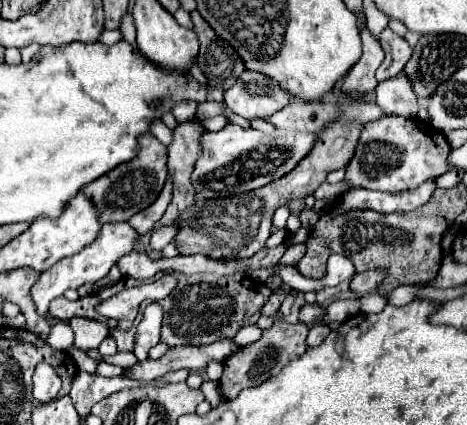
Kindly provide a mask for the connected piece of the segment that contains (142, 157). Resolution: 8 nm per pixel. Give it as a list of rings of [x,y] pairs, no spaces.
[[[144,133],[140,135],[140,149],[132,161],[118,165],[116,169],[112,169],[112,173],[106,173],[104,177],[98,177],[96,181],[92,181],[92,185],[84,185],[80,193],[84,193],[96,205],[102,217],[100,219],[102,225],[128,221],[132,215],[144,211],[148,205],[152,205],[152,201],[156,201],[168,177],[166,159],[168,159],[166,147],[154,135]]]

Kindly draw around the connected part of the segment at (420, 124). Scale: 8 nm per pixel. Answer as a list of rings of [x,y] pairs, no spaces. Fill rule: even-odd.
[[[384,117],[368,123],[360,133],[360,143],[346,167],[346,181],[352,187],[402,193],[412,191],[428,179],[436,179],[450,169],[450,145],[442,133],[424,121],[404,117]]]

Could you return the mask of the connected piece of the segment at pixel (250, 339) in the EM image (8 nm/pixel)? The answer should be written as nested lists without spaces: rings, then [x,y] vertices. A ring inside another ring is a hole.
[[[253,324],[242,327],[233,340],[239,347],[244,347],[257,341],[261,336],[262,330],[258,327],[258,325]]]

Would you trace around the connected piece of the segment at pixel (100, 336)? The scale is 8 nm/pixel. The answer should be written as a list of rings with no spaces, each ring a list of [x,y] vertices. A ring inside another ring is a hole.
[[[74,317],[70,321],[70,327],[74,331],[74,347],[82,351],[98,349],[98,345],[110,335],[110,327],[106,323],[86,317]]]

